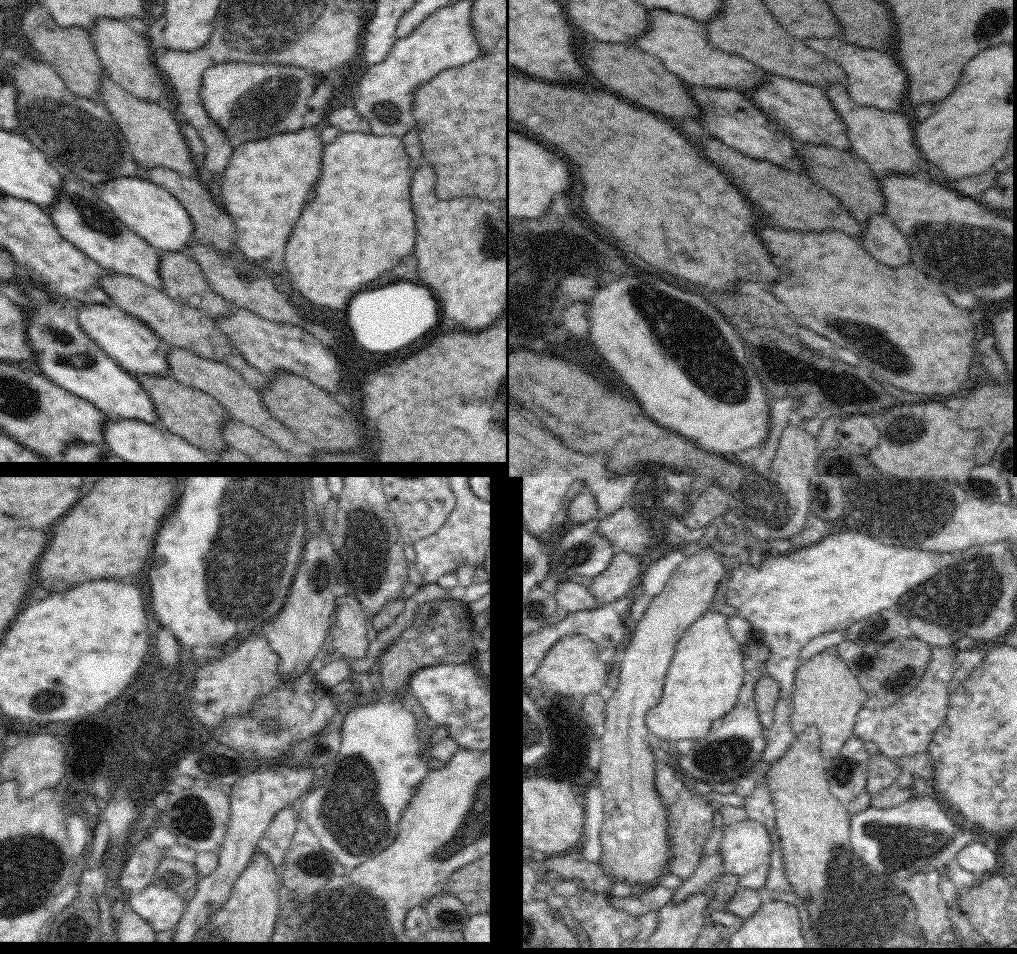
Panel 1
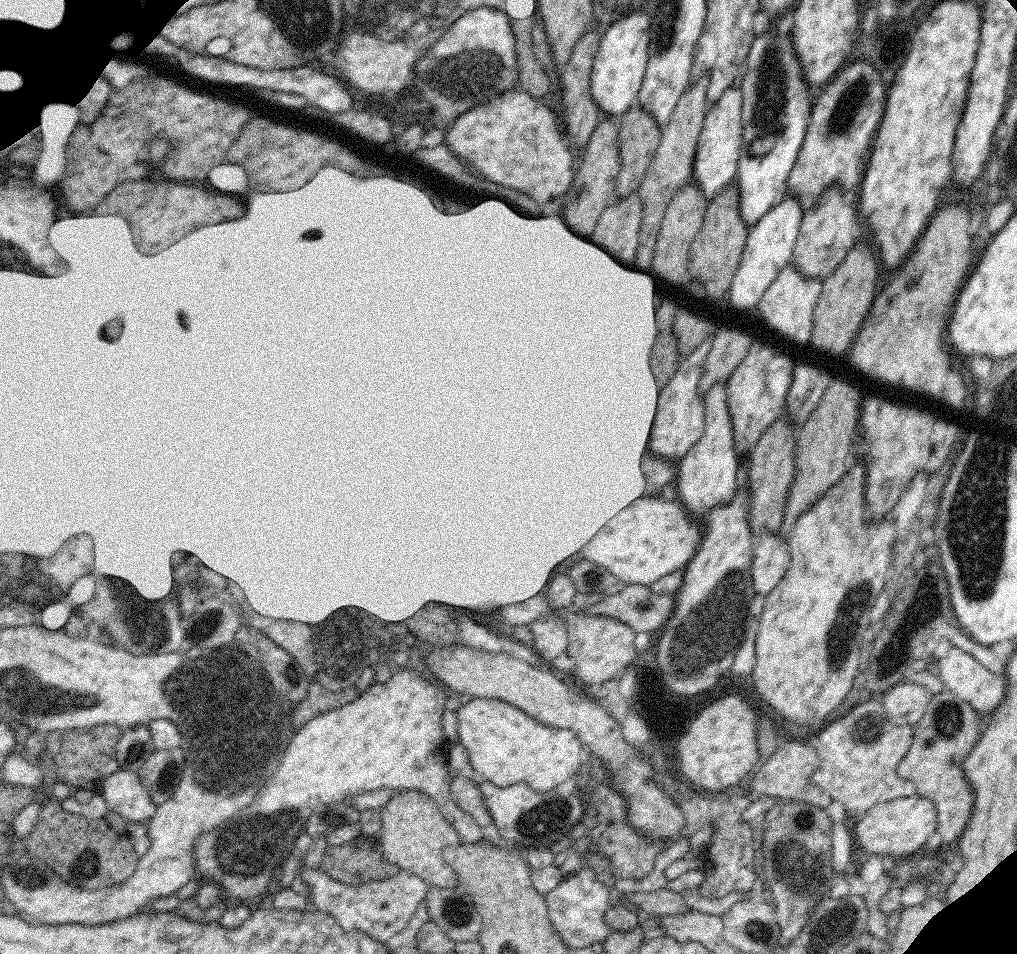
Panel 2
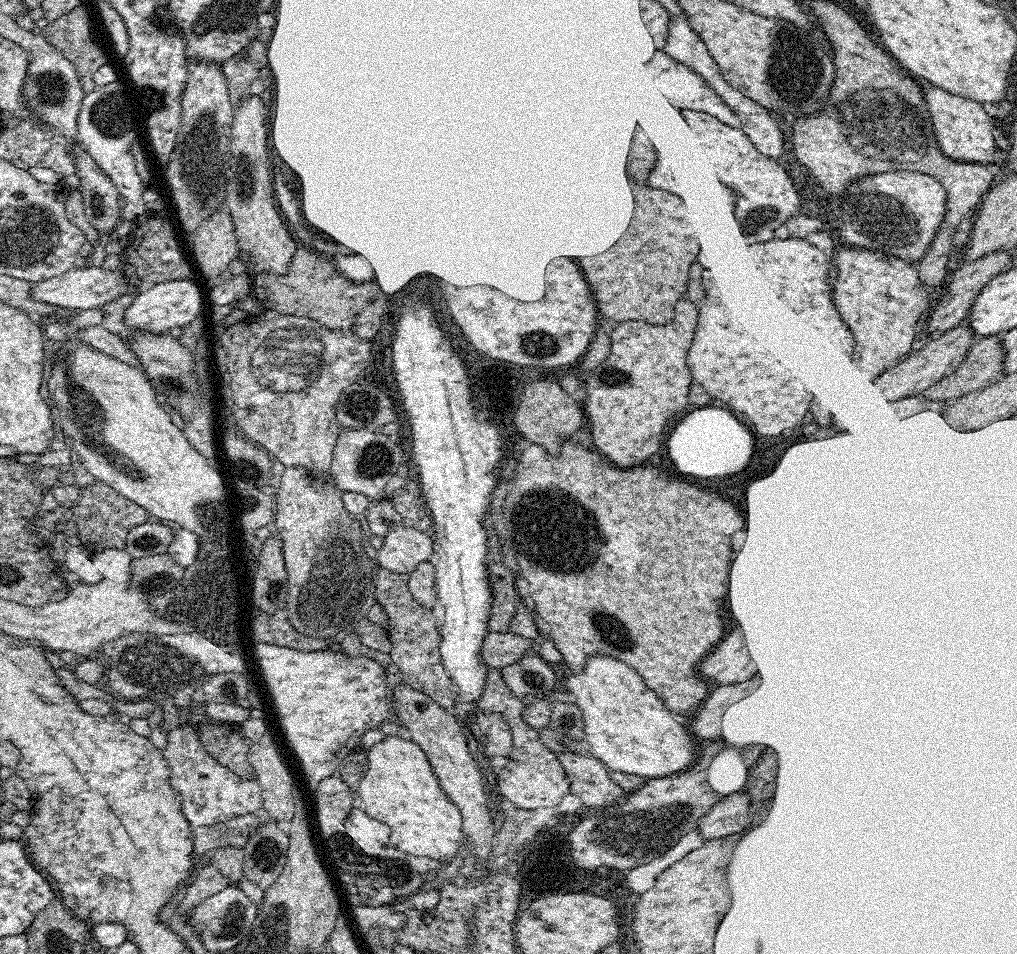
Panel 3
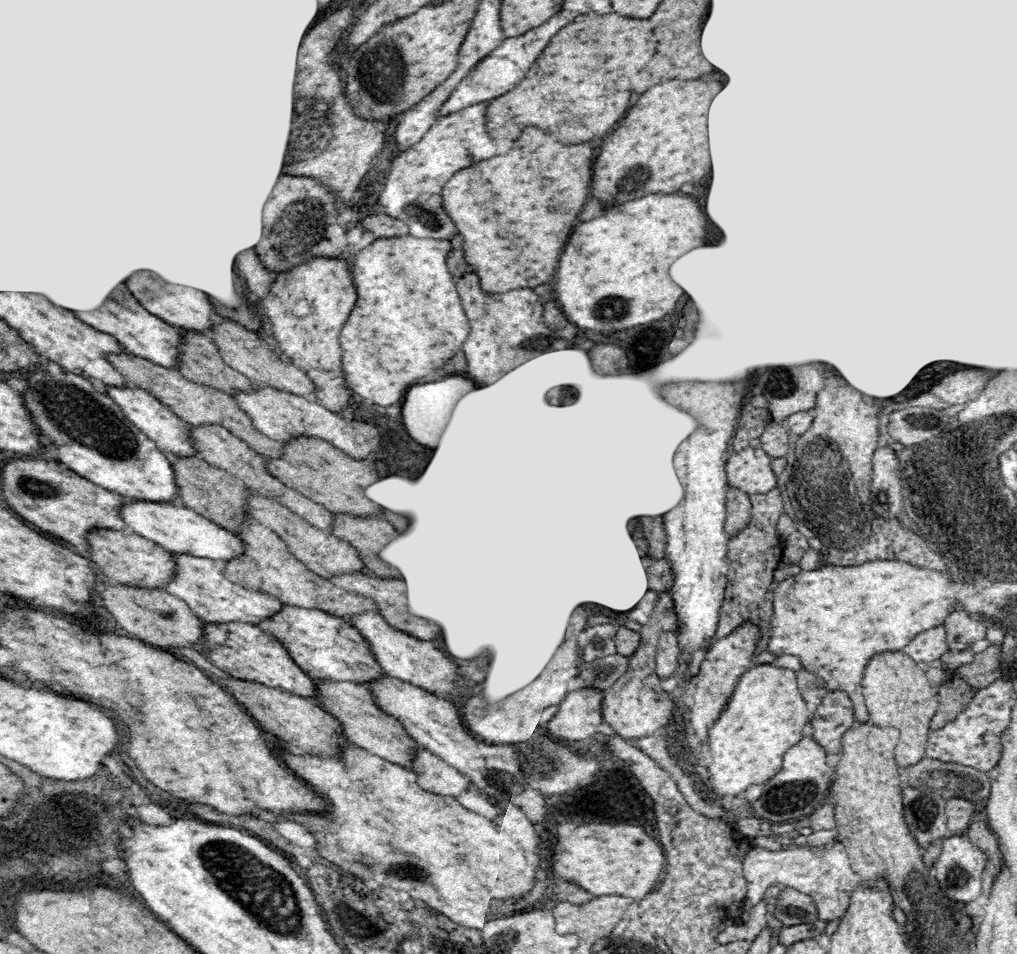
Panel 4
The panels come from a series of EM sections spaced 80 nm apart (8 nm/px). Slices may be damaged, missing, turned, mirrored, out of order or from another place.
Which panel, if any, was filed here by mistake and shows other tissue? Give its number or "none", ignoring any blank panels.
none

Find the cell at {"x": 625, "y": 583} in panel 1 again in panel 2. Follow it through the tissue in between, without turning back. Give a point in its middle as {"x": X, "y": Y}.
{"x": 518, "y": 609}

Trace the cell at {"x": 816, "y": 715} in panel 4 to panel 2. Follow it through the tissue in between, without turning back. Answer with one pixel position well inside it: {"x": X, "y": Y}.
{"x": 467, "y": 794}

